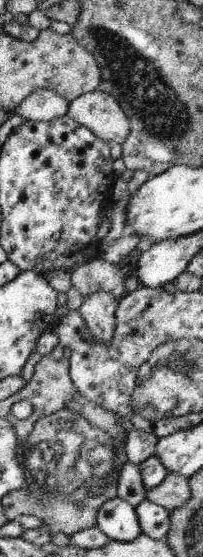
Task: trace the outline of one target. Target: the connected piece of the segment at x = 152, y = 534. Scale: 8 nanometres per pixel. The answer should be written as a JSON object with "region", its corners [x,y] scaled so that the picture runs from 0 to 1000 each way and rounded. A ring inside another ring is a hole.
{"region":[[[719,896],[665,910],[695,952],[734,966],[818,968],[837,950],[833,917],[808,908]]]}

